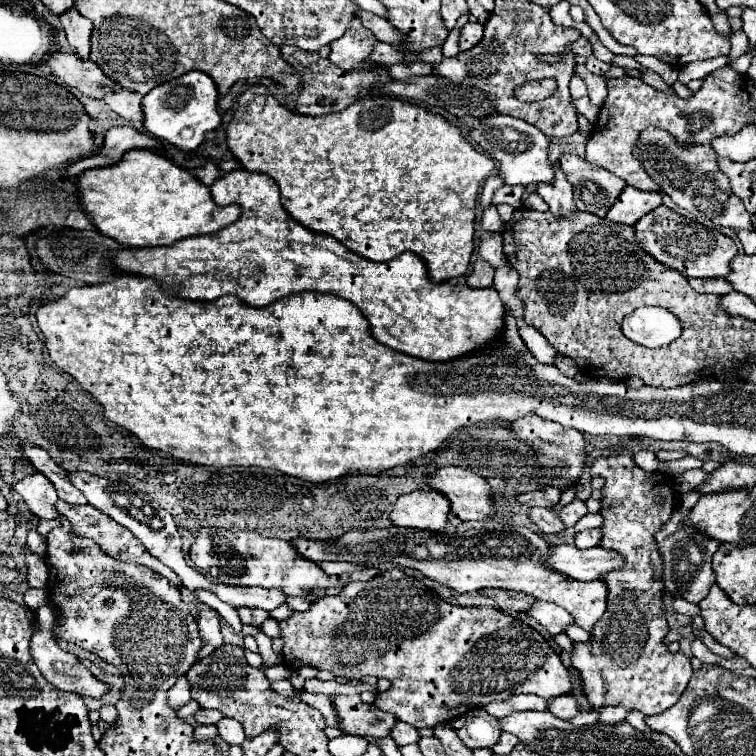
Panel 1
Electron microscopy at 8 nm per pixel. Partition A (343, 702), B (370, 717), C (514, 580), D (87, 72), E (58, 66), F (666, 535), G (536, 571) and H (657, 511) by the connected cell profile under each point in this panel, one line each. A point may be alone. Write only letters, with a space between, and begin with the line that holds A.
A B
C G
D E
F
H

